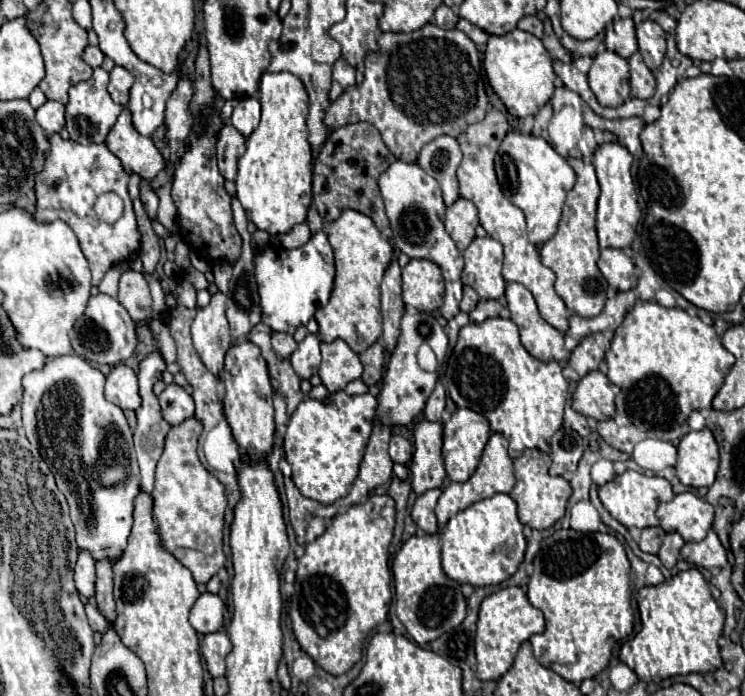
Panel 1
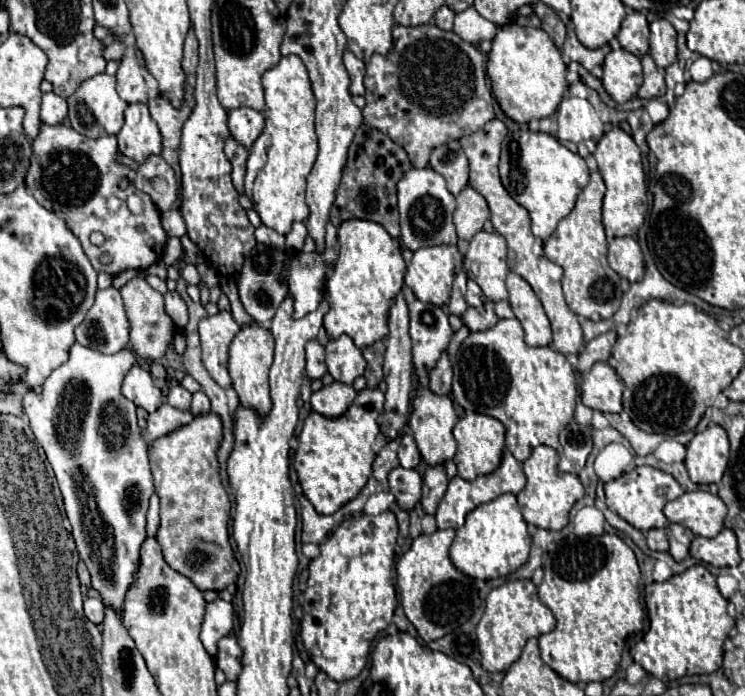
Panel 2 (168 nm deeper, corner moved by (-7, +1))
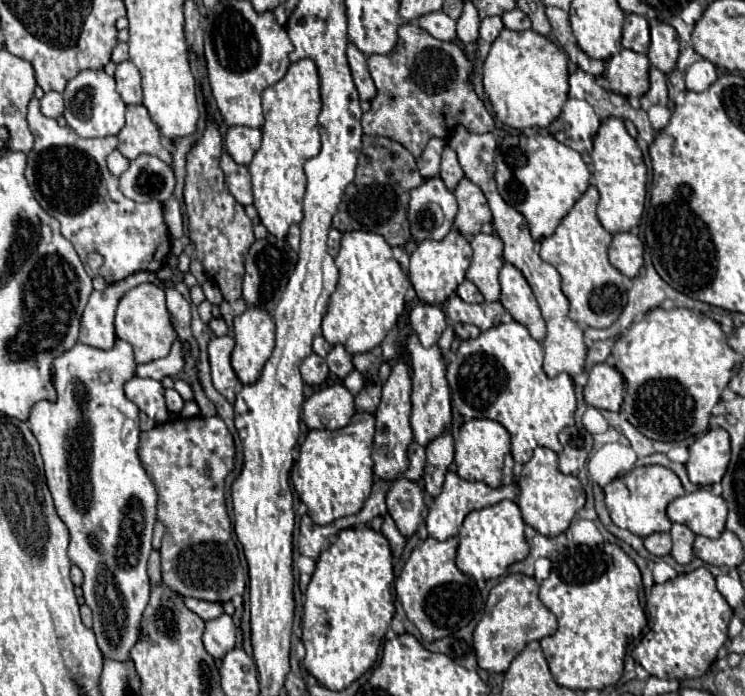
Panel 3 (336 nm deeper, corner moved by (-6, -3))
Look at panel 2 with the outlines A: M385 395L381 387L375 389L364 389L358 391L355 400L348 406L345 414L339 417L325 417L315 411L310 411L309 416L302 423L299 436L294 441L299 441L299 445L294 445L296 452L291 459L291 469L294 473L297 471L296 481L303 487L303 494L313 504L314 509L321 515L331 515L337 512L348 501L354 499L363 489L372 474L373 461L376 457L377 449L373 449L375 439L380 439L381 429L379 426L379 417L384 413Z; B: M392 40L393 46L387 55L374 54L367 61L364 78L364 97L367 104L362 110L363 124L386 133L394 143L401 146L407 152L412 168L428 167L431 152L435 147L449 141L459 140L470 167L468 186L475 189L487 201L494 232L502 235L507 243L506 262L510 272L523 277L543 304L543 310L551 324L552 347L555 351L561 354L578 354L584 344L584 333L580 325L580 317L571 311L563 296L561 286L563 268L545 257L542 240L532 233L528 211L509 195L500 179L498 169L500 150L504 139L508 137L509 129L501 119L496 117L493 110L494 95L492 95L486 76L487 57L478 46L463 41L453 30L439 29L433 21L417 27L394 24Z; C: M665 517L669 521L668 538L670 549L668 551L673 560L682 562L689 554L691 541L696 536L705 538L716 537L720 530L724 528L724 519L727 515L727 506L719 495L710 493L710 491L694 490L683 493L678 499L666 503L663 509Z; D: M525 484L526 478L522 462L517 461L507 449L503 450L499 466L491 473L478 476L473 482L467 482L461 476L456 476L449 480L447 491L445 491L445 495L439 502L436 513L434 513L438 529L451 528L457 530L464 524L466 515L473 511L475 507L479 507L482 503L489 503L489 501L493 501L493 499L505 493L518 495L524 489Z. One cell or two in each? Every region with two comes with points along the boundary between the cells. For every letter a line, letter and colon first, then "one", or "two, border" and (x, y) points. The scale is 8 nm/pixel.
A: one
B: two, border (495, 117), (491, 118), (476, 131), (461, 136), (458, 139)
C: two, border (670, 524), (682, 524), (696, 535)
D: one

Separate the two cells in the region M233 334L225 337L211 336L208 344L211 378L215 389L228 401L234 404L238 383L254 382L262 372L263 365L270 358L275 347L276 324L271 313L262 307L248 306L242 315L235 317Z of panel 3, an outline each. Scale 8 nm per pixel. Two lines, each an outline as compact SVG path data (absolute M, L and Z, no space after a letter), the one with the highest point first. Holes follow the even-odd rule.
M248 306L242 315L235 317L233 322L233 338L235 347L231 354L231 365L234 372L242 384L254 382L262 372L263 365L270 358L275 347L276 324L271 317L271 313L262 309L262 307Z
M231 334L225 337L211 336L208 344L211 378L215 389L228 401L234 404L236 387L239 379L231 365L231 354L236 343Z

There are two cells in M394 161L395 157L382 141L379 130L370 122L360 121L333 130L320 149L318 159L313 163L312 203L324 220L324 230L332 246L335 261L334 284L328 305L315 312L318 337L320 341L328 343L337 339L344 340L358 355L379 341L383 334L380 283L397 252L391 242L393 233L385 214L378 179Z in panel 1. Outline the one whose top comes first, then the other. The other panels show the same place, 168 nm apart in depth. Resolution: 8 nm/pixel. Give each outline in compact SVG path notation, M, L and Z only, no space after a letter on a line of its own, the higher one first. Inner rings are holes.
M356 122L333 130L313 163L312 203L324 224L337 220L346 209L369 216L380 234L391 241L393 233L385 214L378 179L395 161L379 130L370 122Z
M356 210L342 211L337 220L325 225L324 230L333 249L335 277L328 305L315 312L318 337L328 343L344 340L359 355L379 341L383 334L380 283L397 252L371 218Z

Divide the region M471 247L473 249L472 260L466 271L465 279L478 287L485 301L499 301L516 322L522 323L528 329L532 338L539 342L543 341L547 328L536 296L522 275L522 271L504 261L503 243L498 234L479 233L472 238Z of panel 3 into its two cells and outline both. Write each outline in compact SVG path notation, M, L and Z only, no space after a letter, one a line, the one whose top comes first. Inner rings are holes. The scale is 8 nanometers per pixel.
M479 233L472 238L471 247L472 260L465 279L478 287L485 301L499 301L501 295L499 273L505 262L502 240L495 233Z
M504 262L500 268L499 283L501 288L499 303L516 322L522 323L528 329L532 338L539 342L543 341L547 332L544 316L522 271L511 263Z

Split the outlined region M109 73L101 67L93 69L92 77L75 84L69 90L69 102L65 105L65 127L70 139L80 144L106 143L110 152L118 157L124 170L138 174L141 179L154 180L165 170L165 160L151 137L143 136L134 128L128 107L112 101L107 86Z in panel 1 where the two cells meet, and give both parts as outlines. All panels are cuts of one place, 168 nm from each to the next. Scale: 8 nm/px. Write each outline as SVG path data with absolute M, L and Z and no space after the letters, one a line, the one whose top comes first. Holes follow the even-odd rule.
M98 67L93 69L89 80L79 82L70 88L69 102L65 105L65 127L70 139L84 145L105 143L108 133L123 110L123 106L112 101L107 89L108 84L109 73Z
M123 107L116 123L112 126L110 133L108 133L105 143L108 145L110 152L119 158L124 170L138 174L138 176L141 176L141 179L154 180L157 174L166 169L162 153L160 153L152 138L143 136L134 128L132 115L128 107Z

